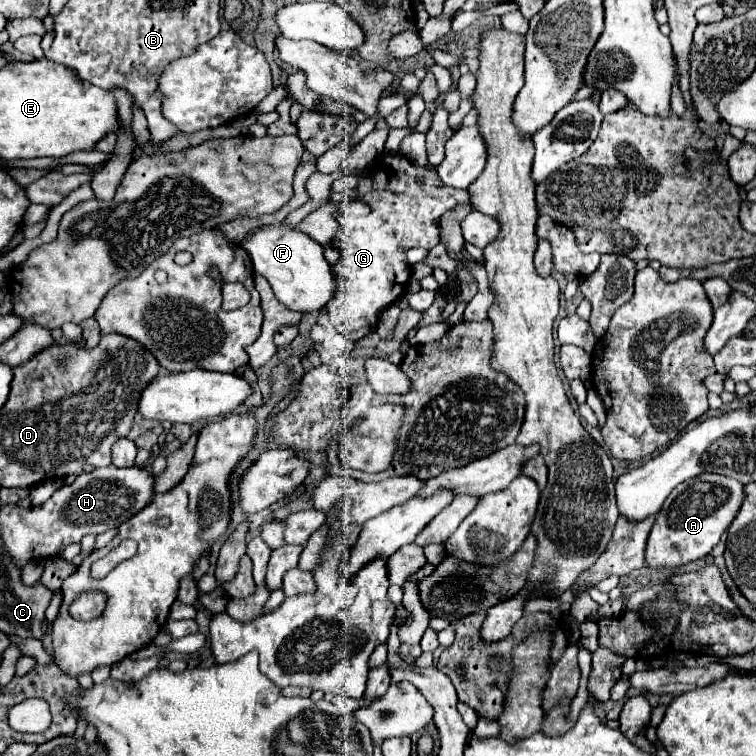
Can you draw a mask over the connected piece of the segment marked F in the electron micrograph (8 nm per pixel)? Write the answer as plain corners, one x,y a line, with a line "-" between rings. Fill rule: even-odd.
285,225
259,227
257,233
247,243
243,243
243,247
253,261
255,273
263,275
269,281
275,297
291,311
299,313
317,311
323,305
327,305
327,301
337,293
337,289
345,288
343,283
337,285
333,269
323,255
323,247
305,233
295,231
293,227

